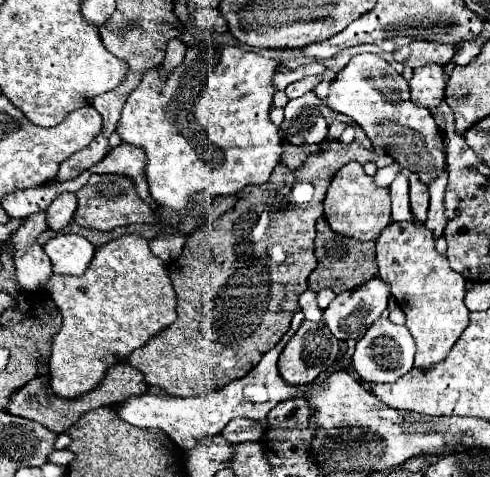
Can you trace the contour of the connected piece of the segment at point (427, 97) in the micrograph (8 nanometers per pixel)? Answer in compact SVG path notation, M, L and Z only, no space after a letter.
M428 64L424 68L414 68L414 76L410 78L410 94L416 104L434 110L444 98L444 86L444 66Z

